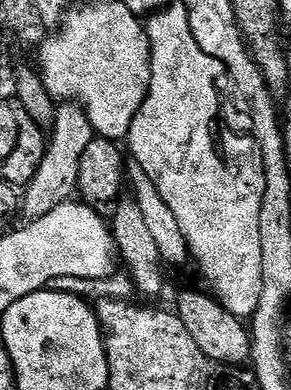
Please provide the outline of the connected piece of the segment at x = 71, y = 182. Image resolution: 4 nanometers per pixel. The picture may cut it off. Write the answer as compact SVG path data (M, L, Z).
M66 101L55 110L54 125L49 128L46 152L40 161L40 169L36 169L36 177L26 184L20 199L20 211L27 220L39 219L52 209L71 202L78 190L78 174L80 173L80 156L88 149L88 141L95 139L92 125L85 111L77 102Z

